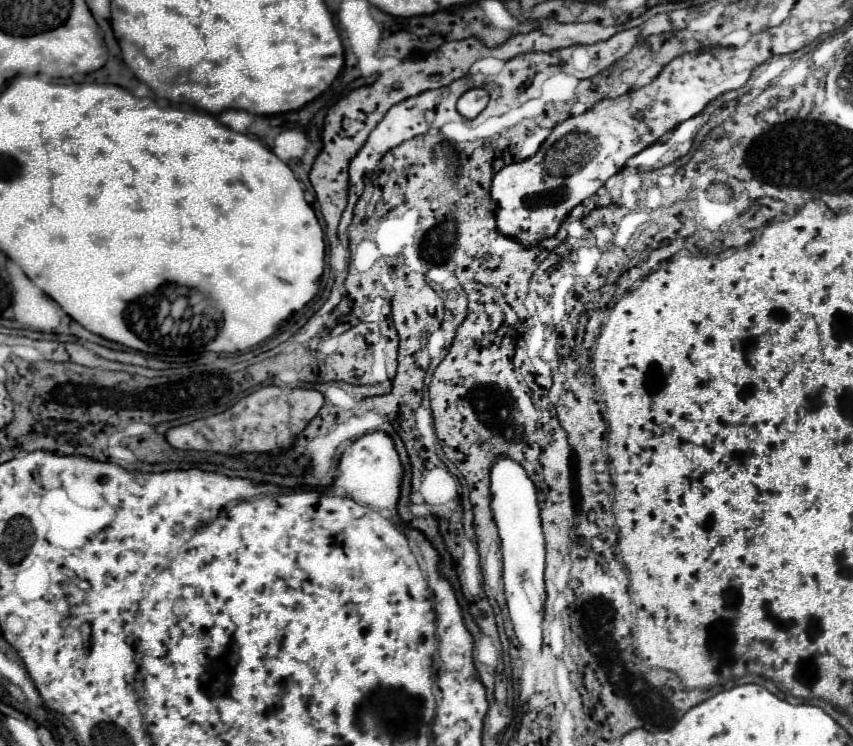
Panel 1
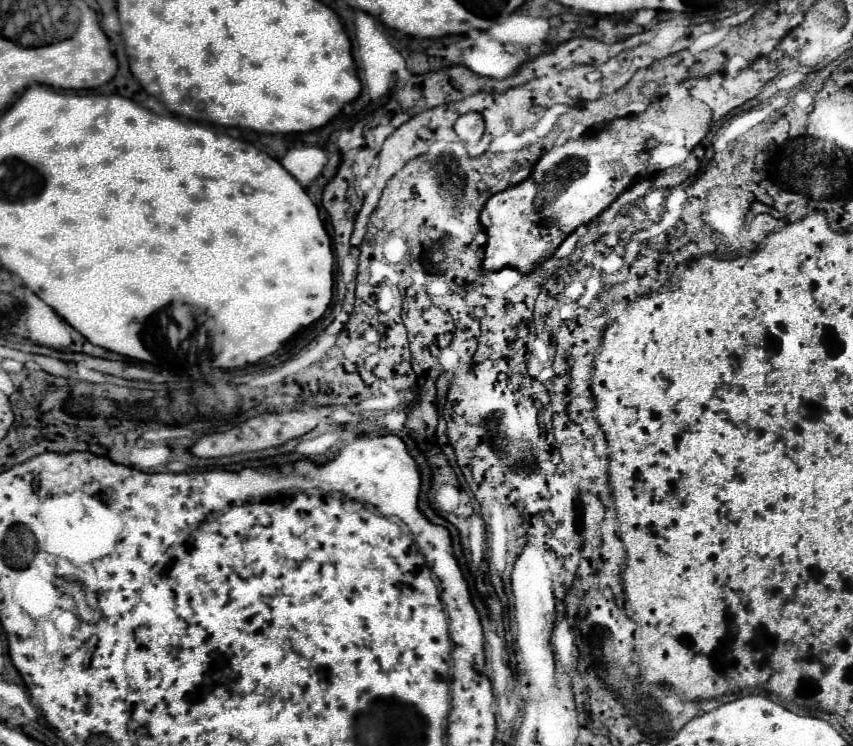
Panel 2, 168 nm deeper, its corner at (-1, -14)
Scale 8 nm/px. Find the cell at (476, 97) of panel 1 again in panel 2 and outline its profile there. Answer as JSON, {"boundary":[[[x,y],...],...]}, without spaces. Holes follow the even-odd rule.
{"boundary":[[[467,112],[459,116],[455,122],[455,134],[467,144],[477,144],[483,132],[485,132],[485,122],[483,116],[479,116],[477,112]]]}

